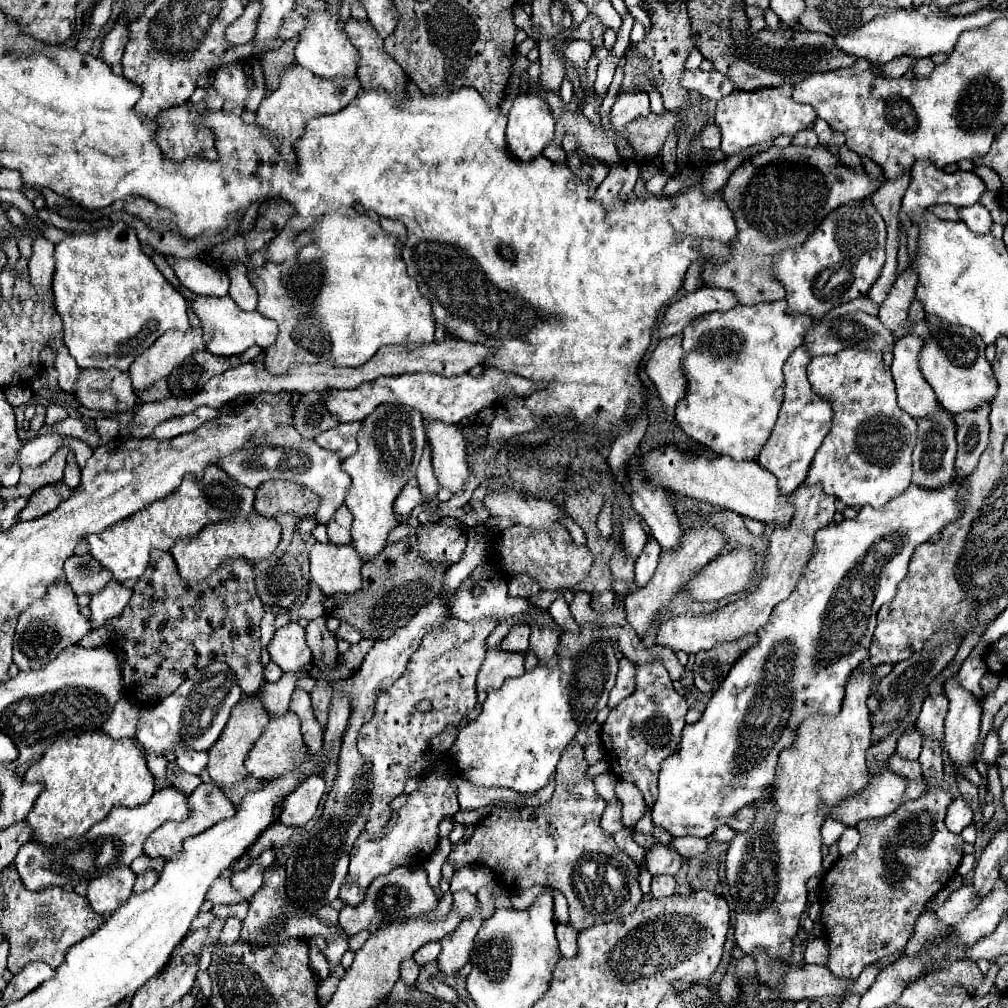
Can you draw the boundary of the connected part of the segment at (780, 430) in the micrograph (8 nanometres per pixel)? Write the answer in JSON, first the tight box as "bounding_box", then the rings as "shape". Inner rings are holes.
{"bounding_box":[758,344,834,496],"shape":[[[804,344],[800,348],[796,348],[792,352],[792,356],[788,358],[788,362],[784,366],[784,378],[786,378],[784,402],[782,402],[776,426],[770,434],[770,440],[766,442],[766,446],[762,448],[762,452],[758,456],[758,464],[762,468],[770,470],[778,478],[780,494],[784,494],[784,496],[792,494],[794,488],[798,488],[804,482],[804,478],[808,476],[808,466],[812,464],[816,450],[820,448],[820,444],[824,442],[826,434],[832,428],[832,416],[834,416],[832,406],[828,400],[824,400],[822,396],[818,396],[812,390],[812,386],[806,378],[808,362],[810,362],[810,354]]]}

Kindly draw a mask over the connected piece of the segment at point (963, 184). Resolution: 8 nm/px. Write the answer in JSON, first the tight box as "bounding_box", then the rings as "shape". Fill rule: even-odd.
{"bounding_box":[902,160,986,224],"shape":[[[920,160],[912,168],[912,182],[910,182],[910,186],[904,194],[904,202],[902,202],[904,224],[910,224],[920,210],[926,210],[932,204],[952,204],[952,206],[958,206],[958,208],[960,206],[972,206],[980,200],[984,190],[986,190],[984,182],[974,172],[956,170],[954,174],[946,174],[944,170],[936,168],[932,162]]]}

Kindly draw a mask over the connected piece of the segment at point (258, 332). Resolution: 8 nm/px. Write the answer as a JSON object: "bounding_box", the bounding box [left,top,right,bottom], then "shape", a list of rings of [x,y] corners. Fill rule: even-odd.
{"bounding_box":[190,294,278,356],"shape":[[[226,294],[224,298],[196,296],[194,300],[190,300],[190,306],[200,318],[204,334],[208,334],[206,348],[216,356],[236,356],[248,350],[250,346],[260,346],[262,350],[266,350],[272,342],[276,342],[276,334],[278,334],[276,322],[264,318],[260,312],[240,310],[238,304],[230,298],[230,294]]]}

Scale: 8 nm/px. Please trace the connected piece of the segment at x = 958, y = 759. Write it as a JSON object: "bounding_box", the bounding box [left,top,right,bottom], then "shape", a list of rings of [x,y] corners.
{"bounding_box":[944,678,980,766],"shape":[[[952,678],[944,684],[944,694],[950,700],[944,750],[948,752],[948,760],[954,766],[972,766],[972,754],[980,734],[980,704],[968,690],[958,686]]]}

